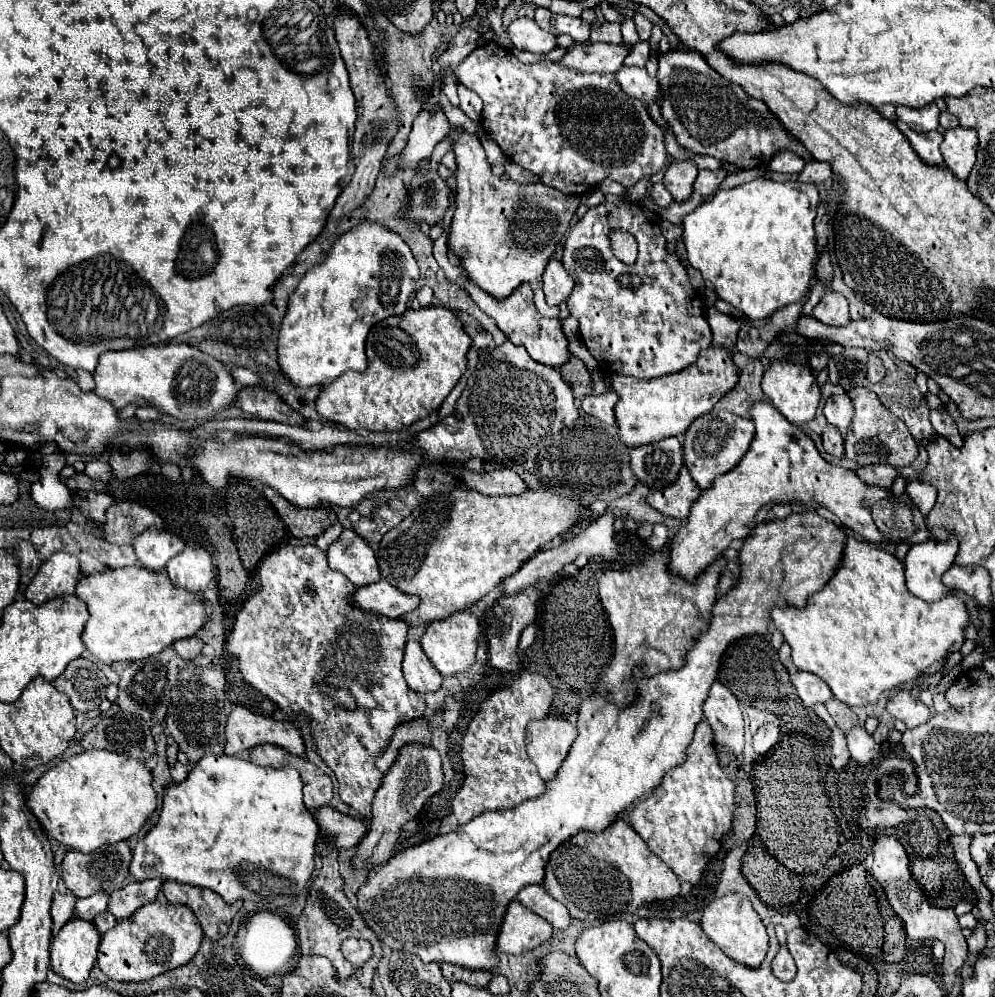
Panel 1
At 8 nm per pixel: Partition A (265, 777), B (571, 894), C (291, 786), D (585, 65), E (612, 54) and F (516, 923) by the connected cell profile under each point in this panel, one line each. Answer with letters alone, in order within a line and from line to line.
A C
B
D E
F

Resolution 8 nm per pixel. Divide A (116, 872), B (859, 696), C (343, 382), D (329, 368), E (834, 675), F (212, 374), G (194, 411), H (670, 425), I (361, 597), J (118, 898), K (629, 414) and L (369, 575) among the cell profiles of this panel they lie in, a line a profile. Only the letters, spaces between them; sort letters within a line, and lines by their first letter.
A
B E
C
D
F G
H K
I
J
L

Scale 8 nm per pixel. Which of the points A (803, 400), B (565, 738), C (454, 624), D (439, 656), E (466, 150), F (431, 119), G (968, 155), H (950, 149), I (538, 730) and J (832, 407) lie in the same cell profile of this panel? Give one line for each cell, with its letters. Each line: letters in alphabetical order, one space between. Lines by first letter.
A
B I
C D
E
F
G H
J

